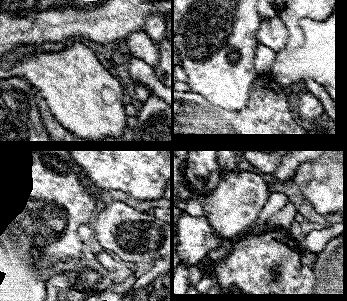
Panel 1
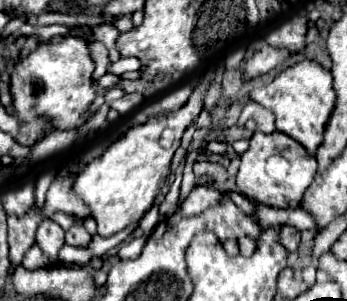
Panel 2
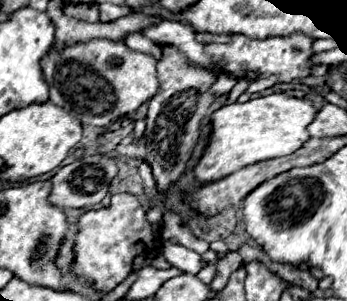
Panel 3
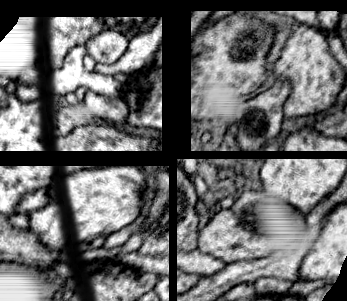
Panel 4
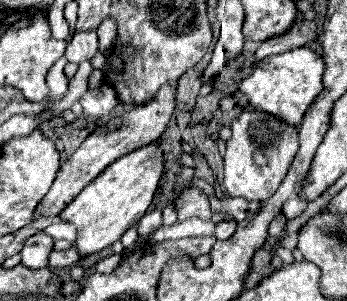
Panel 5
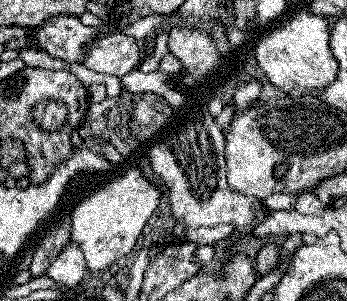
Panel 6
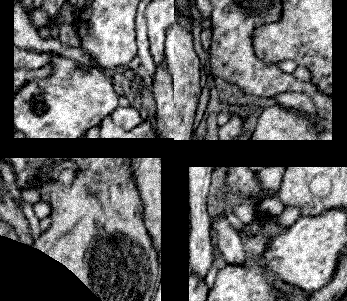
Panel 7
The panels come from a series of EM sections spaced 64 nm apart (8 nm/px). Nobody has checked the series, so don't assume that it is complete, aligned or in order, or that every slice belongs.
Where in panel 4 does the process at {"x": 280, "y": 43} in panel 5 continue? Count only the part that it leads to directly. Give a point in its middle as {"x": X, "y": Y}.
{"x": 339, "y": 126}

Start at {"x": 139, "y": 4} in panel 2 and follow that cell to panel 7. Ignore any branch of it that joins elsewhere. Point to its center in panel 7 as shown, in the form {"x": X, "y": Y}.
{"x": 0, "y": 199}

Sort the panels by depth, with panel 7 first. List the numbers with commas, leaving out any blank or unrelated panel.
7, 2, 5, 4, 3, 6, 1

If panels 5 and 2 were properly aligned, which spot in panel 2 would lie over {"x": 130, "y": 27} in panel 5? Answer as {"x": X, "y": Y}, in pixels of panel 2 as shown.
{"x": 177, "y": 52}

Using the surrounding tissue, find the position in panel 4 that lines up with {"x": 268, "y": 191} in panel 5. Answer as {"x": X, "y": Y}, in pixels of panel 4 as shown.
{"x": 242, "y": 259}

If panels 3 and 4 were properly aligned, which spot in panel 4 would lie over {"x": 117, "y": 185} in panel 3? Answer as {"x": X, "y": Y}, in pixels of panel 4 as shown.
{"x": 223, "y": 124}

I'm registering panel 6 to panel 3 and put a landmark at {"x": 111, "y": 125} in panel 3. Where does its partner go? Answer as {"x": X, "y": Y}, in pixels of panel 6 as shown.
{"x": 244, "y": 105}

